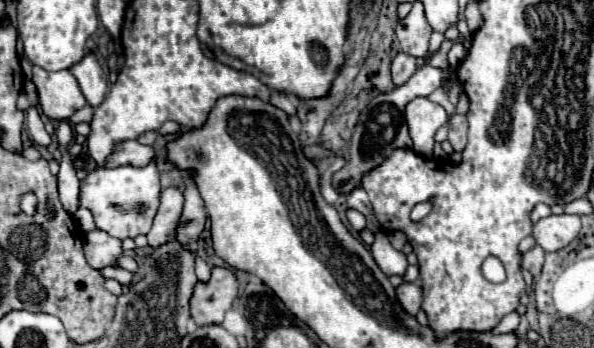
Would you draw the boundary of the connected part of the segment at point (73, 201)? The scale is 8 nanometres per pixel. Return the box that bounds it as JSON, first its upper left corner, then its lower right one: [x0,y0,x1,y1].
[57,149,79,215]

